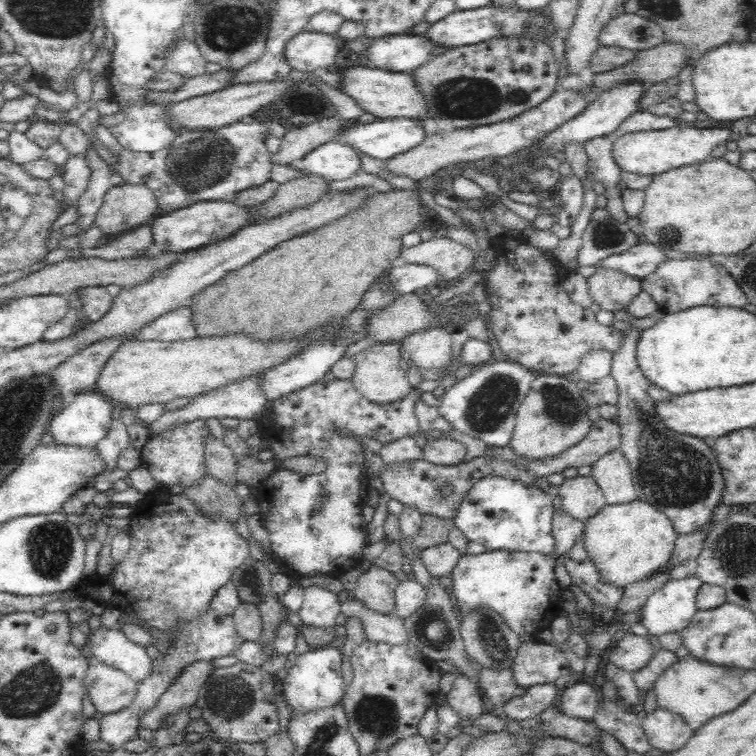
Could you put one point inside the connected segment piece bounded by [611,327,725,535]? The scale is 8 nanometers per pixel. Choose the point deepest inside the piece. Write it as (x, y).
(678, 474)

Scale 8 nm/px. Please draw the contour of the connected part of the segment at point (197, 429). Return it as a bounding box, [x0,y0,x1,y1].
[141,419,210,488]

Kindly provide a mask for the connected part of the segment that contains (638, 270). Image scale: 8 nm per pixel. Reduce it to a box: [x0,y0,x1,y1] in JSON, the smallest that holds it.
[596,239,669,279]

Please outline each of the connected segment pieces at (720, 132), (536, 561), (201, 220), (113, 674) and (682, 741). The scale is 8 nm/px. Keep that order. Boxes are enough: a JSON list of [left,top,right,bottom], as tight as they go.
[[612,126,730,176],[452,551,564,636],[151,200,252,252],[83,658,137,714],[640,707,695,753]]

